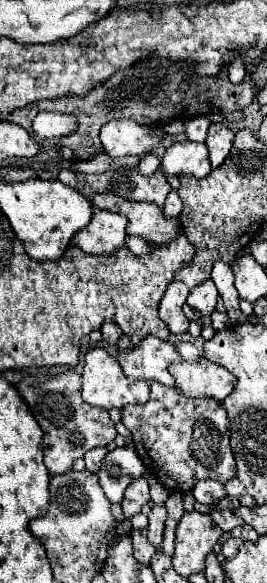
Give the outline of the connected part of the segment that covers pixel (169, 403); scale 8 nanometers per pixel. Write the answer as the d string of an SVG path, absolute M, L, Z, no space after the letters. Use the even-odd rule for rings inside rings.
M152 381L150 401L146 405L126 405L126 409L122 409L120 413L122 413L122 423L132 433L132 441L142 463L168 489L184 493L190 491L200 479L216 479L220 483L226 483L234 477L236 467L230 449L230 427L228 427L230 421L220 401L210 401L210 397L200 397L198 401L194 401L194 397L182 397L176 385L166 387L166 385L158 385L158 381Z

